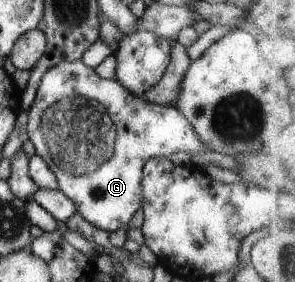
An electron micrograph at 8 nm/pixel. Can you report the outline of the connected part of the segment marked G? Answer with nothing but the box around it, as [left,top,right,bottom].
[27,60,209,232]

